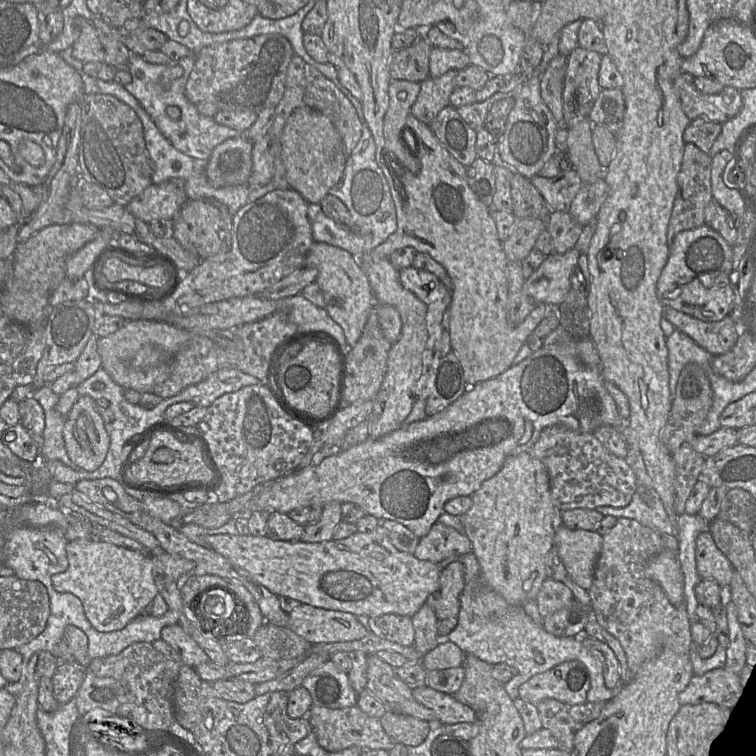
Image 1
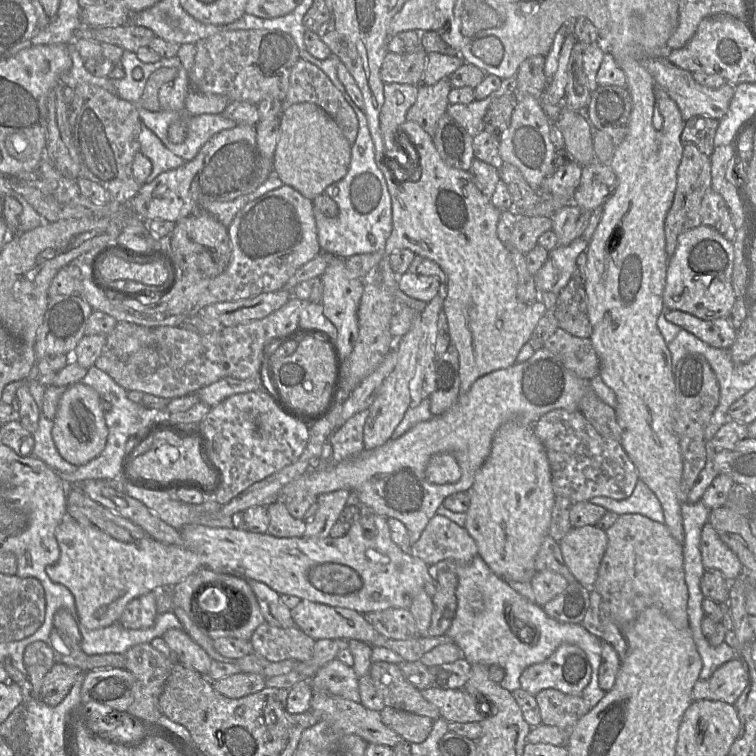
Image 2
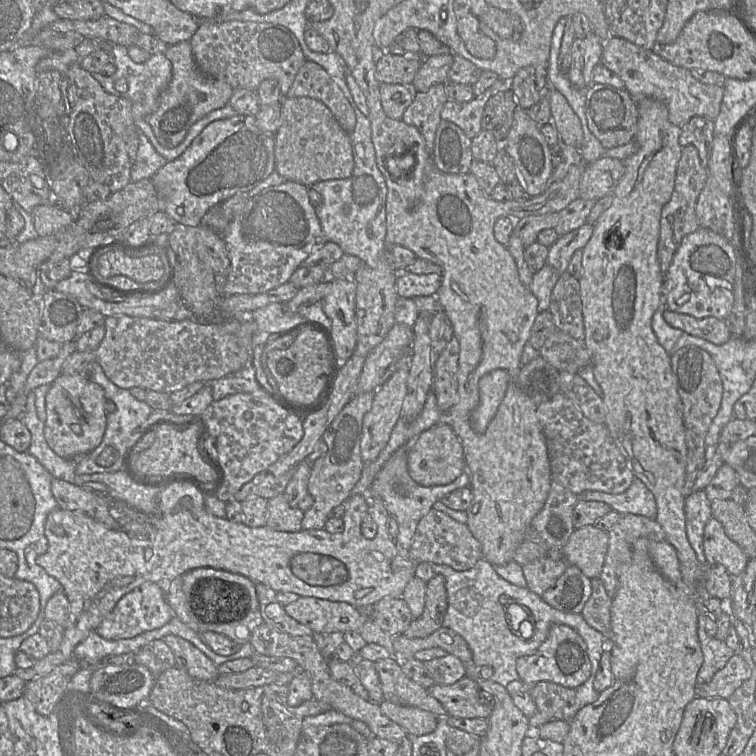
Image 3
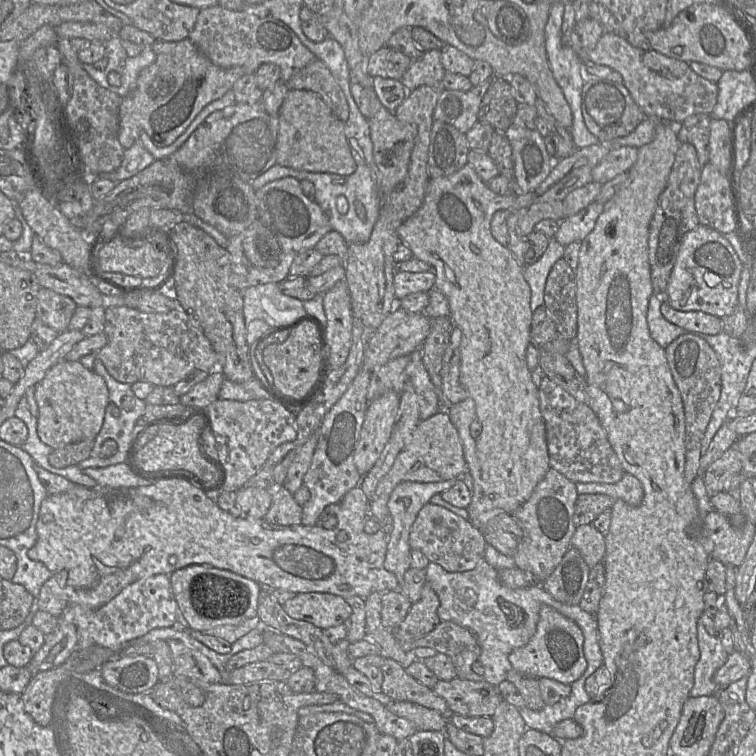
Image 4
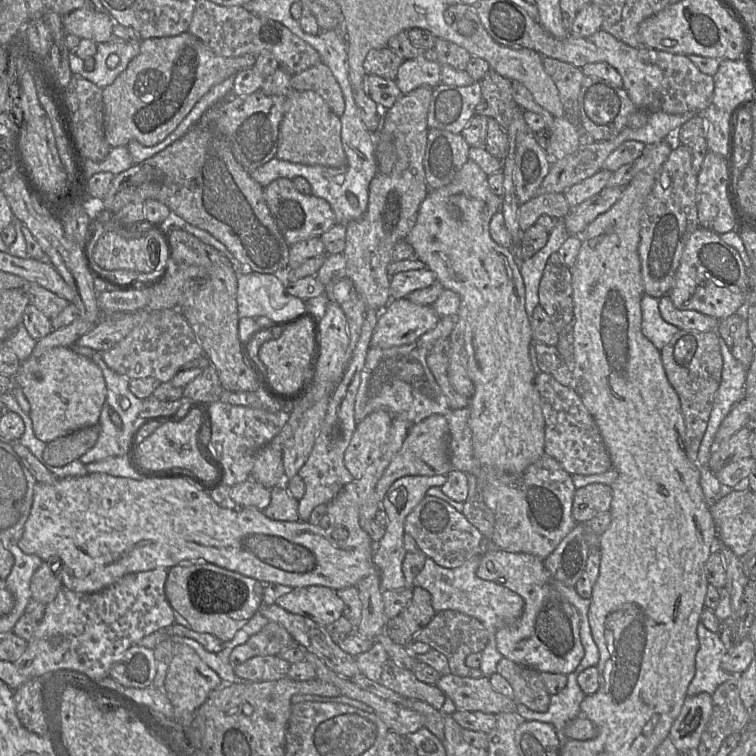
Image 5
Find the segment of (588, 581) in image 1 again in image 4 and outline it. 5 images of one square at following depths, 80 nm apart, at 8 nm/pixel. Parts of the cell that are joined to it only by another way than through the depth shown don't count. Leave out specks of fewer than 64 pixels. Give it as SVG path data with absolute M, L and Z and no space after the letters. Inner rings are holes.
M592 524L577 526L570 545L580 552L589 568L599 562L603 563L606 549L605 537Z

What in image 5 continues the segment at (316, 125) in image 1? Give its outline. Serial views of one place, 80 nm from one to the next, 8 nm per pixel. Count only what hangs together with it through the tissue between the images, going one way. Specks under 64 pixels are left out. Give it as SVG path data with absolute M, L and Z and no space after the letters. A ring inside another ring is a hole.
M290 91L279 127L276 157L308 166L343 167L347 158L341 141L341 127L340 118L319 94L313 91Z

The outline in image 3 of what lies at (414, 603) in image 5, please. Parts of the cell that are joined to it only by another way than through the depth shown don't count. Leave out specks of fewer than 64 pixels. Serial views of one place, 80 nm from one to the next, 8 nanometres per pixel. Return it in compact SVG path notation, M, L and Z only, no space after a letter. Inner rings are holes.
M436 574L426 584L425 607L422 615L413 619L404 632L407 638L424 638L443 626L443 620L448 607L445 578Z

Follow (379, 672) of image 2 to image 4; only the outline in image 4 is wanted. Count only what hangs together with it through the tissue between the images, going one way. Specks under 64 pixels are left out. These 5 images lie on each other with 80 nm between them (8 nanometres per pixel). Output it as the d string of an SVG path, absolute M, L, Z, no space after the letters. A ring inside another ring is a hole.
M384 658L382 673L382 692L393 701L416 703L436 710L442 715L446 715L449 712L446 701L443 698L411 677L404 666L395 660Z

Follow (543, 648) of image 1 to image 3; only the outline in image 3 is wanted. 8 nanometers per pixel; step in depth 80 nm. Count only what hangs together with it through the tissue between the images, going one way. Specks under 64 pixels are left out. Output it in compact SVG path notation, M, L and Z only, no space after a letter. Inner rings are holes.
M484 558L465 571L457 571L447 565L438 564L431 564L431 568L435 574L440 574L445 578L448 607L443 626L454 630L467 642L476 667L492 667L491 680L493 682L506 687L510 682L518 680L517 659L521 656L535 654L546 640L551 626L564 624L574 629L583 639L591 663L591 673L589 678L575 689L575 703L562 711L560 720L571 721L582 707L598 699L599 693L595 691L593 684L606 640L600 632L586 623L582 614L566 613L552 608L541 596L530 591L528 587L519 587L503 579L493 569L492 564ZM509 602L520 605L526 611L528 621L533 625L533 636L530 639L523 639L518 632L510 628L507 622L507 604Z

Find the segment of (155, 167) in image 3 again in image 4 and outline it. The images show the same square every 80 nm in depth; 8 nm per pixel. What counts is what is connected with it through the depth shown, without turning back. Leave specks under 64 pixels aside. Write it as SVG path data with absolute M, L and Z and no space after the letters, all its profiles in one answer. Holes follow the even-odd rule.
M137 140L124 151L120 167L111 173L98 174L98 178L107 178L116 183L129 179L155 162L153 155Z

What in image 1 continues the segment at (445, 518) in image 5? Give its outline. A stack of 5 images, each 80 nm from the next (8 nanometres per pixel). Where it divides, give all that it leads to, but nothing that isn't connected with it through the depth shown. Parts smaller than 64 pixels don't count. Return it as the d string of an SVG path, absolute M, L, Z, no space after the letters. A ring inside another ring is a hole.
M437 521L422 537L413 556L422 561L439 564L454 555L472 552L472 544L465 533Z

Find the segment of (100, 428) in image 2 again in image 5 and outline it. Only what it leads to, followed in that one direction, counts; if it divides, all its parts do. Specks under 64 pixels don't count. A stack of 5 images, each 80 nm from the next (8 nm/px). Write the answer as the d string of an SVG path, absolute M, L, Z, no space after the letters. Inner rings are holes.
M54 347L39 358L32 355L21 363L20 370L13 377L16 386L21 387L30 403L29 416L32 419L35 436L49 443L73 431L95 425L103 403L106 400L106 383L101 369L92 360L74 352L70 347Z

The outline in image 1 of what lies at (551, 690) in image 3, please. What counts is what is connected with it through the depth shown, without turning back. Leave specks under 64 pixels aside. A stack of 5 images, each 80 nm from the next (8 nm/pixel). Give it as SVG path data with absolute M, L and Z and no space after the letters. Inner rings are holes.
M544 699L537 704L542 728L550 731L558 741L558 749L571 755L574 751L574 738L576 733L587 723L599 717L604 703L585 702L578 705L569 705L556 699Z

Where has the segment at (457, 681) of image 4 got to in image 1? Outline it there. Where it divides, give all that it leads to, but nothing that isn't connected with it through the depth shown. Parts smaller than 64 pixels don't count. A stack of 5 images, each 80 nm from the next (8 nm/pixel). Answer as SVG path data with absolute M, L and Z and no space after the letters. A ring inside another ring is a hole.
M428 686L412 690L417 702L431 709L443 724L475 723L475 711L457 701L454 696L435 691Z

